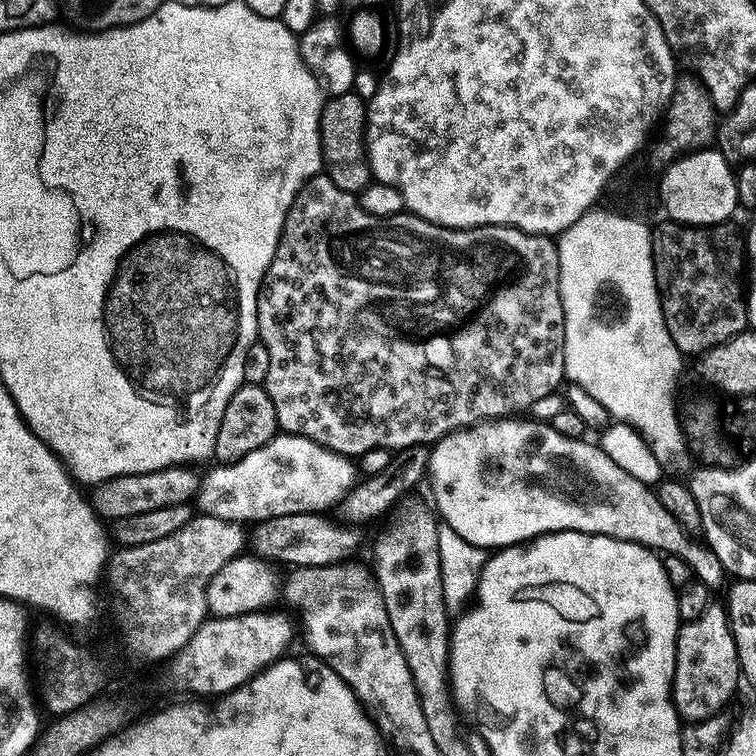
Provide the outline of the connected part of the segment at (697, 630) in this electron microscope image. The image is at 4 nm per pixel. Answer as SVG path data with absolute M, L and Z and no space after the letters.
M709 602L696 618L681 623L676 639L676 669L672 679L672 701L676 713L684 722L723 713L739 684L742 684L740 659L732 626L728 622L728 609L723 603Z

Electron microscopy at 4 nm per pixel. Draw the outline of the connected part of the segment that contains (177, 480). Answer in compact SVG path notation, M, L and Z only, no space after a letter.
M175 464L169 468L162 470L154 470L146 474L126 474L118 478L110 478L106 482L95 485L94 491L91 493L90 499L95 507L97 515L105 522L115 522L122 518L130 518L133 514L143 514L149 510L162 510L166 506L178 506L179 504L189 503L200 491L201 473L195 472L195 467L185 466L183 464Z

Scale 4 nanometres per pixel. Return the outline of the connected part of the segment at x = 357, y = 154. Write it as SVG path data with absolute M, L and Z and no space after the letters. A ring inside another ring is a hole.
M343 92L337 96L328 96L320 115L320 145L324 155L323 171L338 186L353 194L363 192L364 187L373 183L372 171L368 165L368 109L366 101L358 93Z

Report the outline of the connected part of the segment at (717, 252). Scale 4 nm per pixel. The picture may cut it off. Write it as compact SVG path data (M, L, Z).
M665 219L663 223L652 228L652 257L662 314L666 318L666 330L670 330L670 338L674 338L674 346L678 346L685 357L696 358L748 328L748 305L742 295L742 280L740 284L740 275L746 269L746 244L741 233L739 236L728 222L678 224Z

